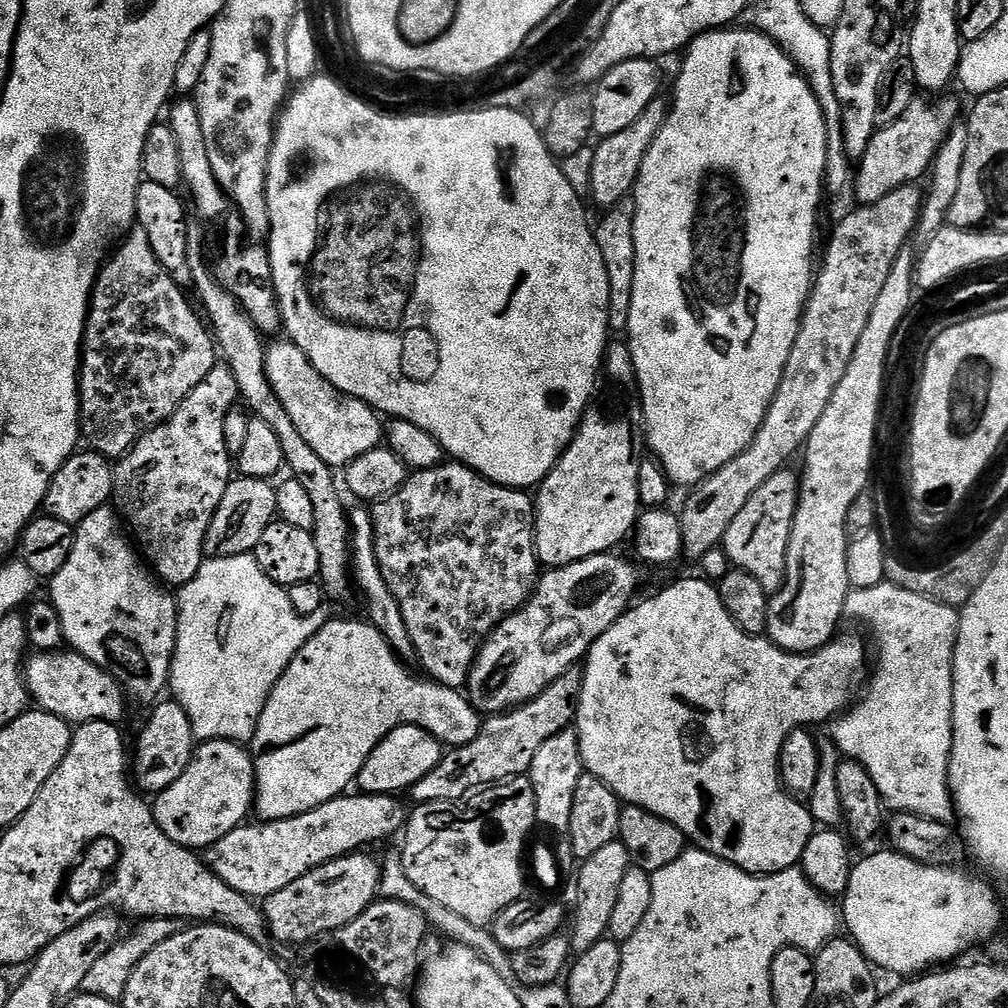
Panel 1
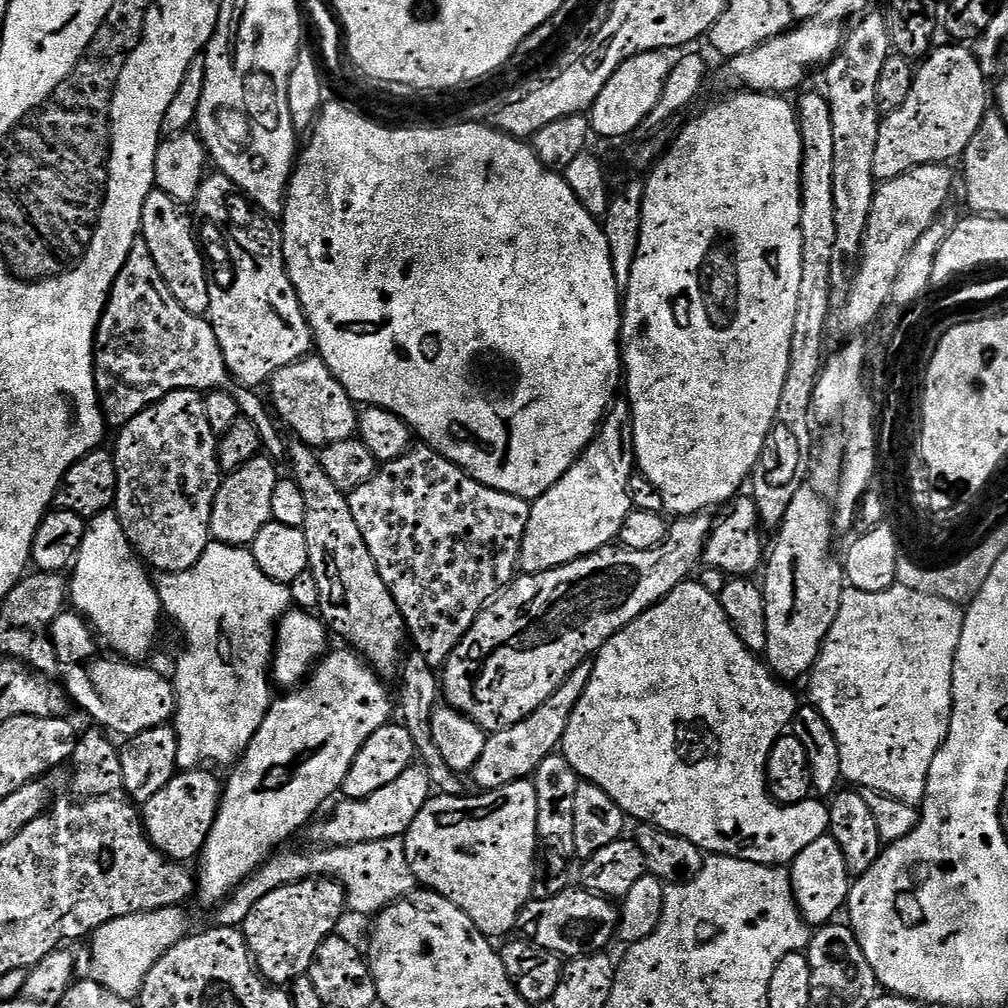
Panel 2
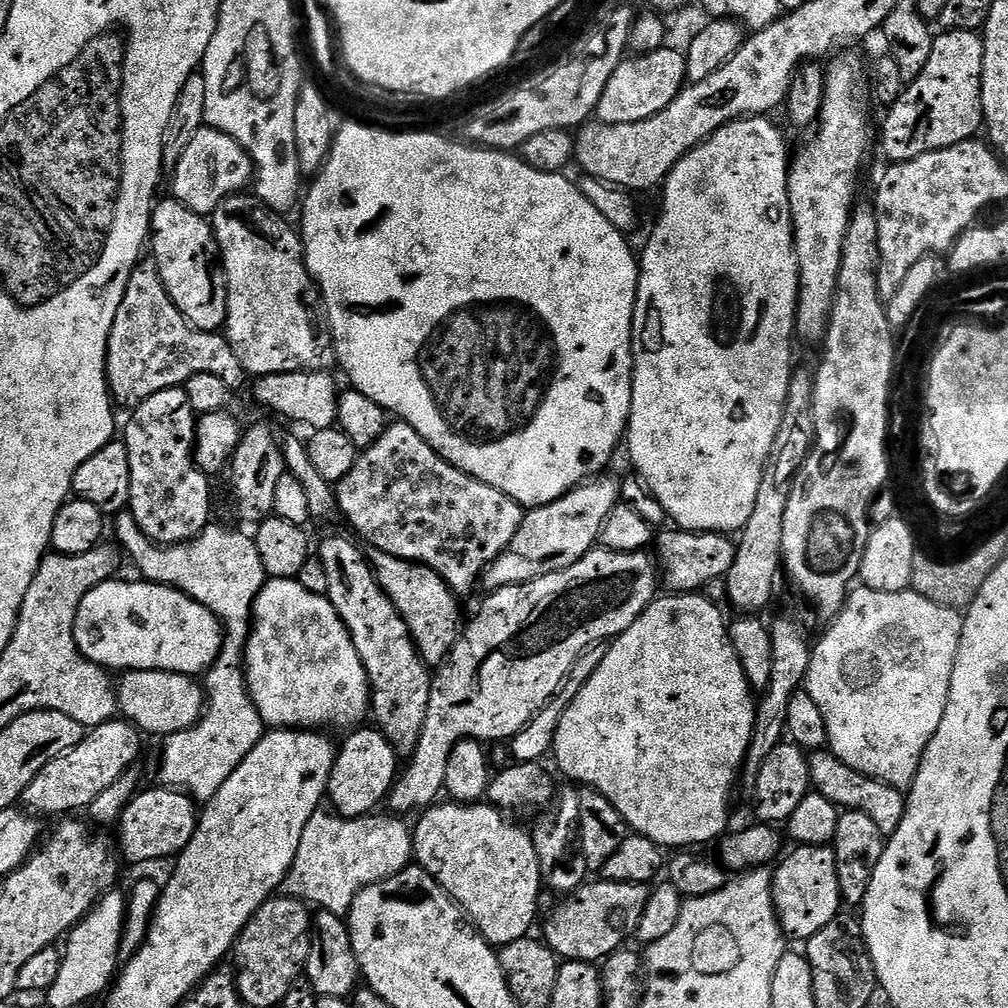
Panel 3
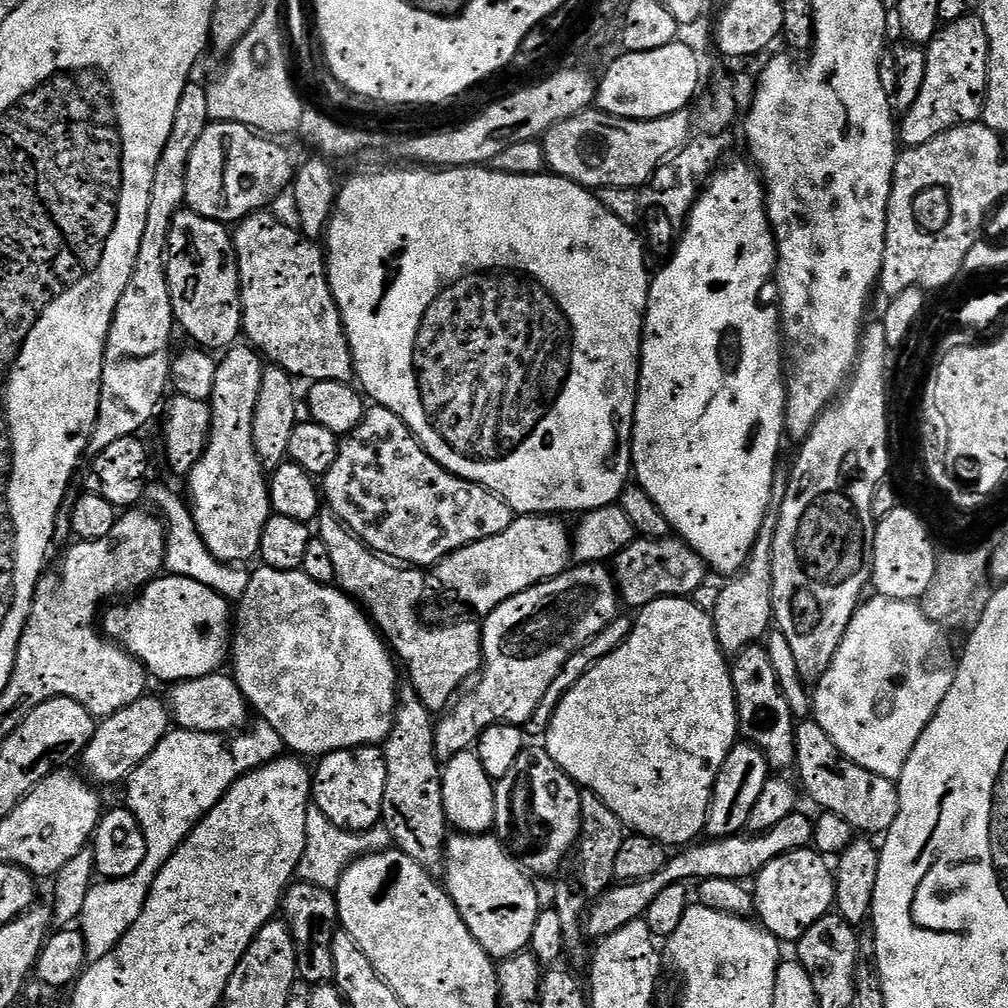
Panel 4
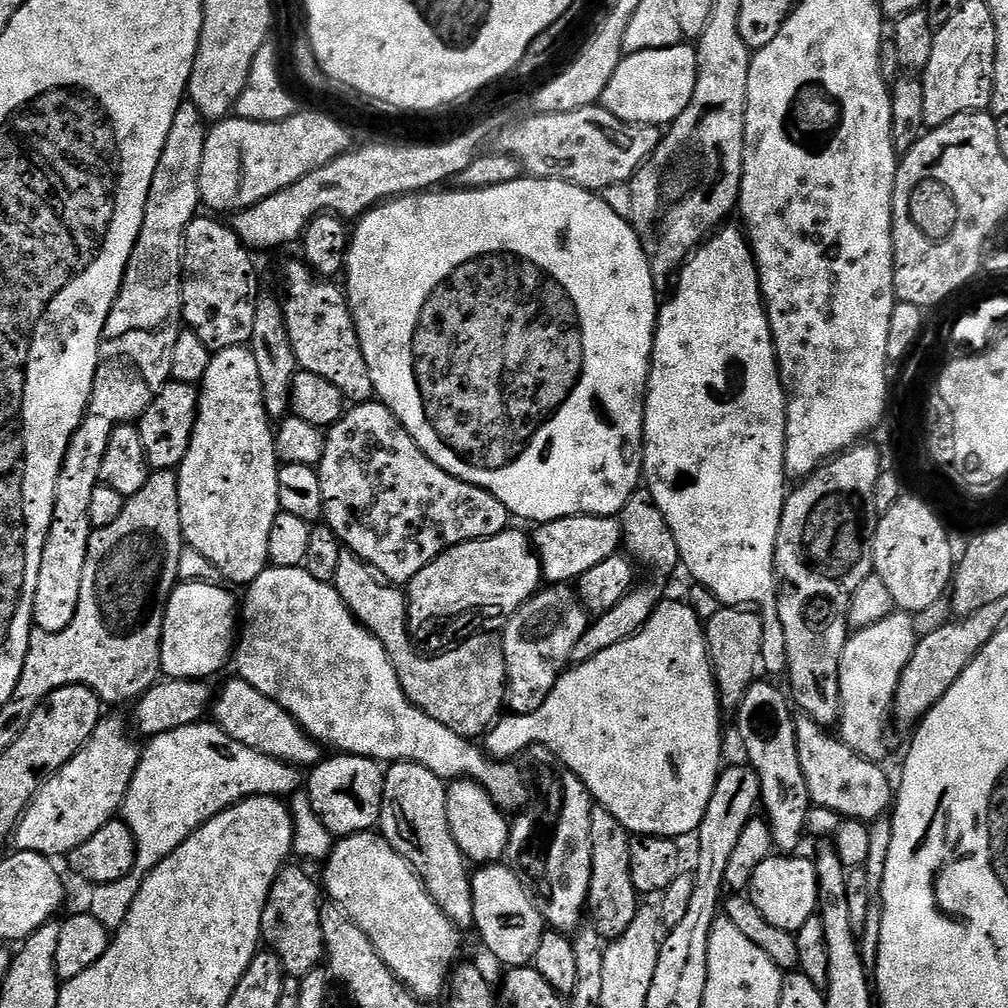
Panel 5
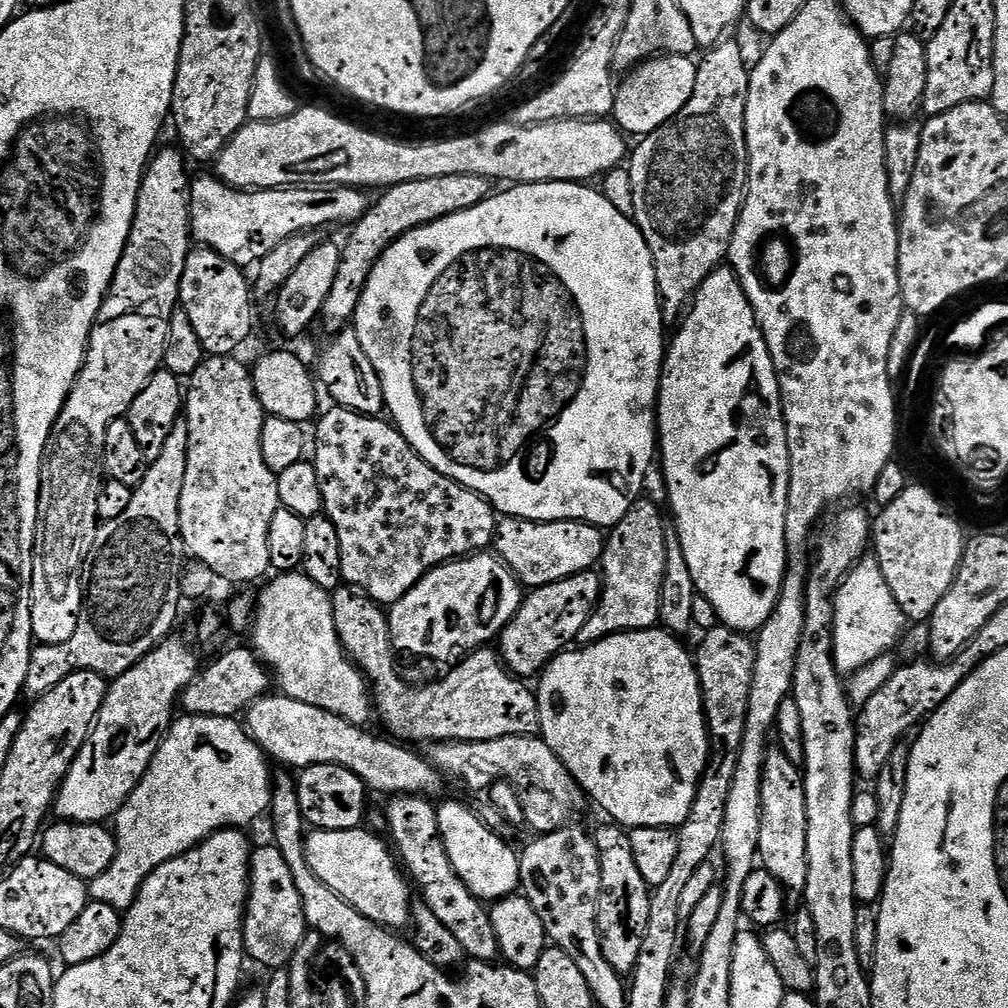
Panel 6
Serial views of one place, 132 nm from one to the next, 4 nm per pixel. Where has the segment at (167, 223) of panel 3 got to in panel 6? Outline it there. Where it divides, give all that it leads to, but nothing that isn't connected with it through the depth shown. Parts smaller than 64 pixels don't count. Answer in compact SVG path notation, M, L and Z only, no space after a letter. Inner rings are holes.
M196 246L189 251L186 266L182 270L179 307L186 310L190 318L190 326L194 326L194 334L198 334L208 356L230 356L239 353L239 348L252 336L254 292L250 287L249 277L247 280L244 272L245 269L241 265L222 258L213 248Z

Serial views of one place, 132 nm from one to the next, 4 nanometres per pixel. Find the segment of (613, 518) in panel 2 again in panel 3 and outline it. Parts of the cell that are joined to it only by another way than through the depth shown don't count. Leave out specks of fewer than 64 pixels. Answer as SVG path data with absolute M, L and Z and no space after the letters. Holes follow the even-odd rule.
M604 474L581 484L579 488L573 488L554 502L531 509L508 549L484 571L482 584L488 590L505 588L511 584L527 584L539 576L574 566L574 562L597 547L600 531L619 500L620 484Z

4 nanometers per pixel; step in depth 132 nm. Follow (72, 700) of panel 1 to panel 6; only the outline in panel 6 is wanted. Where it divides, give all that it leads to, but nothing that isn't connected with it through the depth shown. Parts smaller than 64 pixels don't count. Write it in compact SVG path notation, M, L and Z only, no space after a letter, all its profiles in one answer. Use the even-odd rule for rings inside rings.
M269 694L255 700L248 707L246 727L248 735L264 751L264 755L275 763L277 760L280 766L292 770L319 764L342 766L358 774L365 788L373 793L436 798L446 783L444 773L433 766L431 759L424 757L423 760L416 753L419 751L395 739L374 736L367 727L351 724L346 722L346 718L338 718L338 714L318 710L318 706L306 706L306 702L298 702L283 694Z

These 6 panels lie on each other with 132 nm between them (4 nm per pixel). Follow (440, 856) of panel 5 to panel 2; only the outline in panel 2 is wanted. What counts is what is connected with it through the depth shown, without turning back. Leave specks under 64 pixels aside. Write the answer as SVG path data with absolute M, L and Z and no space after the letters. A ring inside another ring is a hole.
M300 440L292 444L291 441L286 450L290 456L292 454L291 479L298 482L306 498L306 522L303 529L306 534L306 546L310 550L308 567L314 574L314 578L318 578L319 615L325 625L335 635L337 632L344 639L341 641L353 652L360 653L365 662L371 664L372 669L381 678L388 682L395 681L400 671L402 657L406 652L406 629L400 607L398 602L394 602L394 594L390 594L386 582L382 582L382 574L378 574L378 566L374 558L370 558L366 538L362 538L362 530L358 530L358 522L354 522L354 514L350 514L350 506L344 489L334 486L334 482L330 480L330 474L326 474L326 470L322 468L317 449L311 443L309 444L303 444Z

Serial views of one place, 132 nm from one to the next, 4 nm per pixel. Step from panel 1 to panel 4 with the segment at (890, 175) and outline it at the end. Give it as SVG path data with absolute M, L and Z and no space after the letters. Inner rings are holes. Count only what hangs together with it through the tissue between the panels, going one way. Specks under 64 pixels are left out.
M973 14L958 18L952 24L944 24L934 39L928 41L926 51L926 82L922 82L922 90L918 90L918 102L903 113L898 124L898 140L904 148L922 146L960 124L975 124L984 114L984 93L988 90L988 39L984 21L979 15Z

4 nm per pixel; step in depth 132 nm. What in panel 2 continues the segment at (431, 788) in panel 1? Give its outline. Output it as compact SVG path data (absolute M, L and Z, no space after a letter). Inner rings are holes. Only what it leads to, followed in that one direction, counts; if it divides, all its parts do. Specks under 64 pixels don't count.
M586 659L568 675L562 686L558 686L558 690L554 690L554 694L550 694L550 698L546 698L541 708L534 710L534 714L522 718L522 722L506 730L498 730L489 735L486 750L482 750L482 758L478 758L470 773L470 779L477 784L477 789L489 792L495 788L510 786L510 782L535 776L542 762L563 745L566 726L570 726L570 714L574 714L574 706L578 706L590 682L591 673L592 660Z

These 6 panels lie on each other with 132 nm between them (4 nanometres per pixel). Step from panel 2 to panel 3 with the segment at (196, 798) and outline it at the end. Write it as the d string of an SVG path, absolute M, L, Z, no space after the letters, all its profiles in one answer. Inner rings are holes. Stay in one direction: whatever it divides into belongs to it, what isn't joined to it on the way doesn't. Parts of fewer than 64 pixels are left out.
M155 786L137 791L122 810L119 818L119 855L132 864L148 864L151 860L168 860L180 855L181 850L194 838L198 819L198 804L186 792L167 786Z

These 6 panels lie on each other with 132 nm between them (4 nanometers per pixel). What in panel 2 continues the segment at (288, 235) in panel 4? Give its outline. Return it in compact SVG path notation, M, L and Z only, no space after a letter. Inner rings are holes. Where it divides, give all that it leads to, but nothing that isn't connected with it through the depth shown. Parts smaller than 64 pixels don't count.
M236 190L221 198L212 212L212 220L224 235L224 244L228 247L228 256L232 259L232 268L236 273L232 276L232 285L225 292L220 292L216 286L210 290L206 319L218 338L218 346L222 346L222 358L231 379L237 380L237 385L256 390L261 387L259 384L264 384L267 380L269 383L278 370L305 359L313 351L312 328L308 325L298 294L288 277L281 225L273 217L265 216L257 210L247 196Z

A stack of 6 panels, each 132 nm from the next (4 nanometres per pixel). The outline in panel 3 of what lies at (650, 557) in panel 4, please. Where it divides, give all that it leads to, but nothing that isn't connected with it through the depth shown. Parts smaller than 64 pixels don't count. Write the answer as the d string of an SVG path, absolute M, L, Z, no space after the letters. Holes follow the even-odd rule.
M671 530L655 537L654 560L658 565L659 575L669 593L696 594L706 582L723 580L727 577L730 566L734 564L736 544L731 535L723 532L685 532Z

